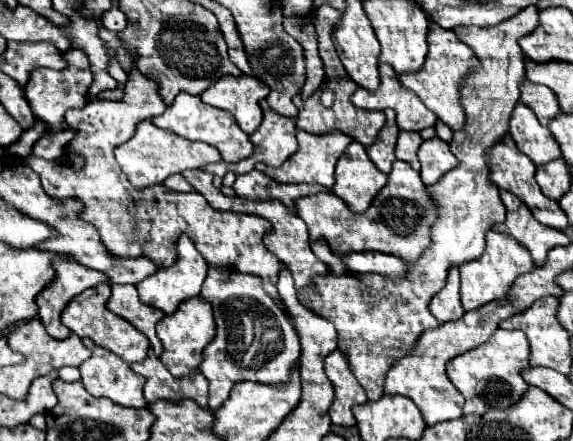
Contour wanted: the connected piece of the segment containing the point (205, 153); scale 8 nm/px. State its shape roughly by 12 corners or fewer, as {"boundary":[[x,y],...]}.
{"boundary":[[140,122],[114,150],[134,188],[222,160],[218,148]]}

